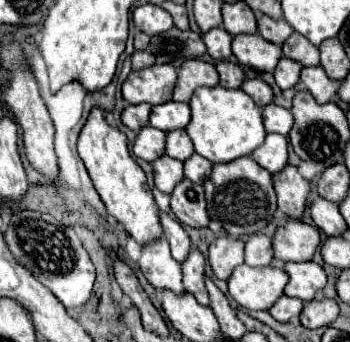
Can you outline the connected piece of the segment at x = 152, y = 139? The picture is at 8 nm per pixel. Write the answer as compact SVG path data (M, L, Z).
M144 126L134 140L134 146L132 146L134 156L146 162L154 162L164 154L164 136L166 136L164 132L152 126Z

